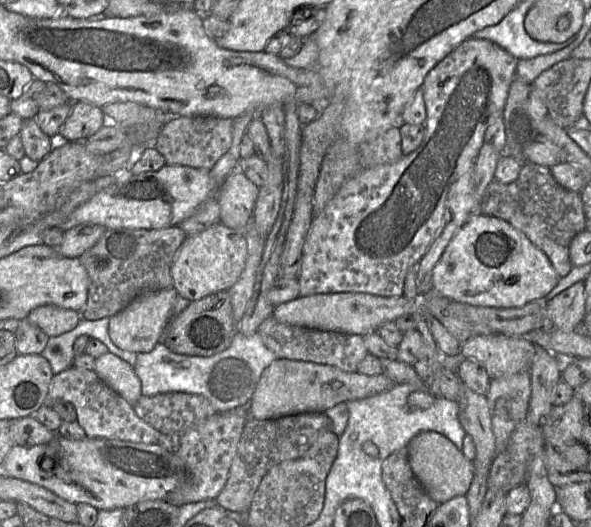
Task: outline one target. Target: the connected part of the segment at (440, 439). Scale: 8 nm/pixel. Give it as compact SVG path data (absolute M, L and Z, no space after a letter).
M422 431L407 444L407 457L413 474L423 489L436 503L443 503L455 496L465 495L474 477L473 461L467 459L463 452L444 435L435 431Z

